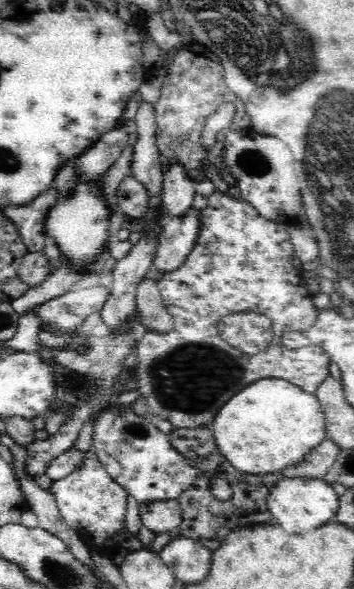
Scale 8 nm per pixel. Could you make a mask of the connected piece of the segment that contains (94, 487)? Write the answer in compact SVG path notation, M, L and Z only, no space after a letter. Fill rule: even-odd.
M91 450L85 452L83 465L67 477L52 480L49 490L55 496L63 523L67 523L73 531L82 536L88 547L92 548L102 543L107 547L109 541L106 539L112 535L113 552L121 550L115 543L115 535L121 529L125 529L128 491L111 478L95 452Z

